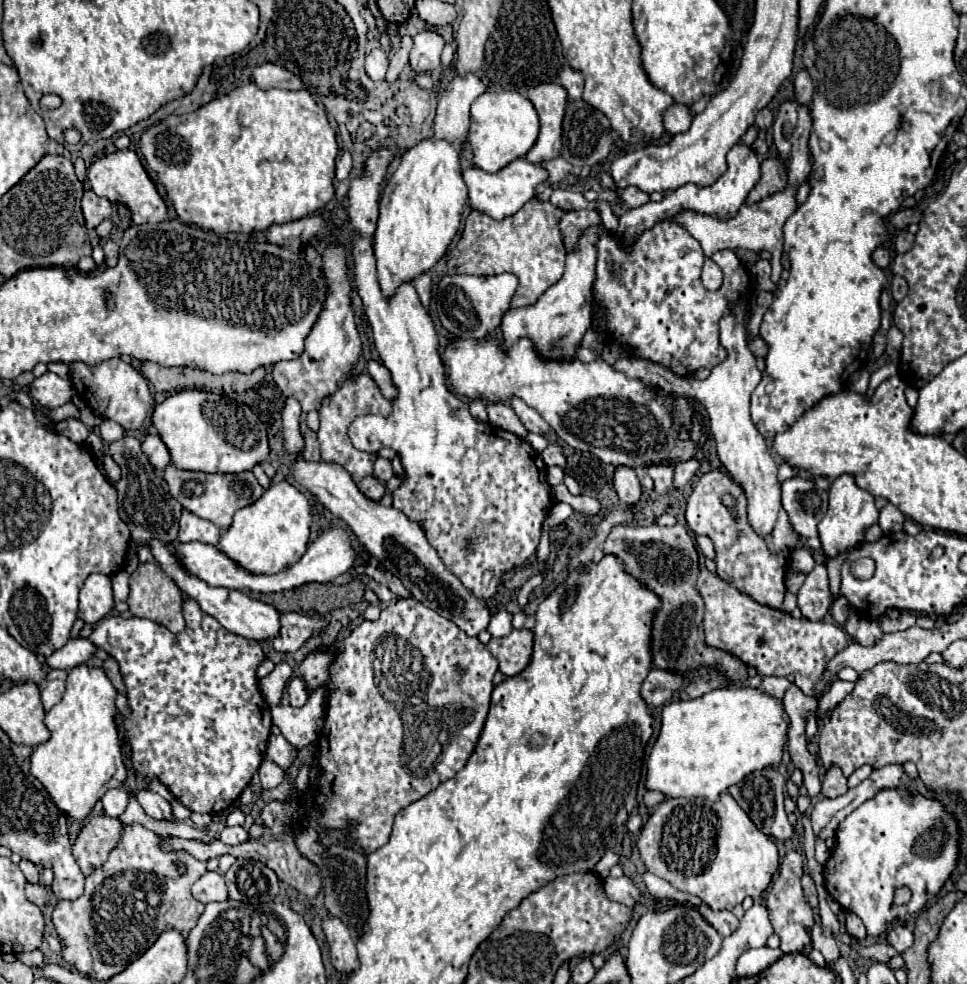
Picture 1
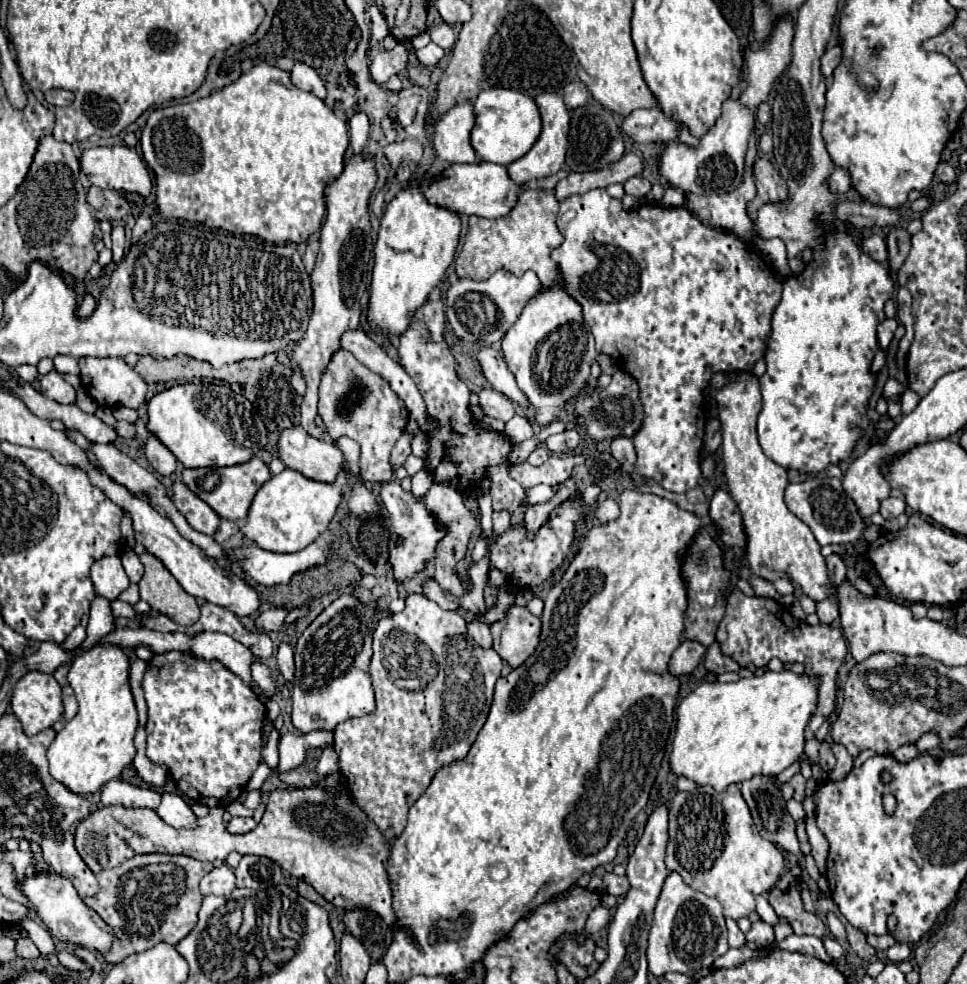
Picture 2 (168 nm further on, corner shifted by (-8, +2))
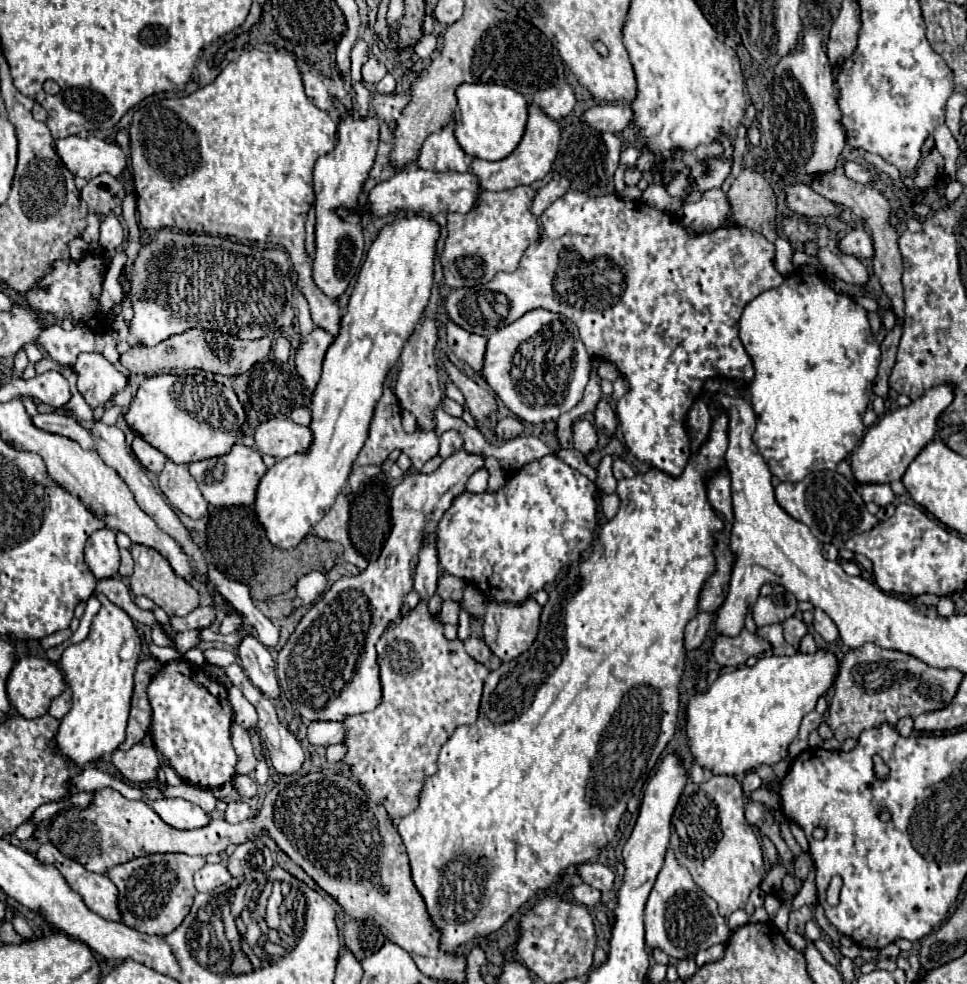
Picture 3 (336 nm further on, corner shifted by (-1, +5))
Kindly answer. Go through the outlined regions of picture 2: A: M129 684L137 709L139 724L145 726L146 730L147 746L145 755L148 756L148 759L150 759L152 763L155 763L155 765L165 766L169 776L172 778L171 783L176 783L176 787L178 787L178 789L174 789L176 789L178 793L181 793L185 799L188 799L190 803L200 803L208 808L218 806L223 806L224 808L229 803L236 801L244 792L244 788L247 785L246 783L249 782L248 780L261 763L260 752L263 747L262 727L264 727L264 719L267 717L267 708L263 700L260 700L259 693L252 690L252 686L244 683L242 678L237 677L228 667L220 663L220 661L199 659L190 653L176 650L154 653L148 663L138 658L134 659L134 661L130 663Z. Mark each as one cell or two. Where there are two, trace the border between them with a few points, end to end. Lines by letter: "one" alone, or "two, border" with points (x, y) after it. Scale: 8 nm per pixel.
A: two, border (147, 663), (141, 679), (146, 706), (145, 725)

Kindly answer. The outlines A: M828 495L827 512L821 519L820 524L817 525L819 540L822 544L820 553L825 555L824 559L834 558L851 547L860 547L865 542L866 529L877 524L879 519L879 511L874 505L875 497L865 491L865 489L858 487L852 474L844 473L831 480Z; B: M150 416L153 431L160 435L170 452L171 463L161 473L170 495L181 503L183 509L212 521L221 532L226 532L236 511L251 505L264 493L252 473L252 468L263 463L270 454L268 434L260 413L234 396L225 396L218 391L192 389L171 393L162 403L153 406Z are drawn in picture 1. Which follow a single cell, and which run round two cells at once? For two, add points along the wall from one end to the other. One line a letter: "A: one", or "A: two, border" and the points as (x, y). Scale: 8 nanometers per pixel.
A: one
B: two, border (171, 461), (178, 468), (202, 470), (210, 473), (251, 470)

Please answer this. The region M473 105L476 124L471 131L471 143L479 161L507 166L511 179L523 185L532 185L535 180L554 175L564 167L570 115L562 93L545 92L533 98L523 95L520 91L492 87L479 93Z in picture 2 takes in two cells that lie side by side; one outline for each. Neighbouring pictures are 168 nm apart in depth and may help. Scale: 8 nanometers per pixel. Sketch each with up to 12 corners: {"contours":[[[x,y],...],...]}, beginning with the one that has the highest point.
{"contours":[[[492,87],[473,105],[479,161],[510,165],[540,137],[533,97]],[[541,93],[540,137],[507,165],[523,185],[563,168],[570,115],[563,94]]]}

